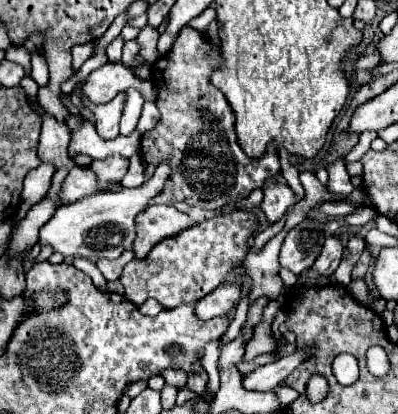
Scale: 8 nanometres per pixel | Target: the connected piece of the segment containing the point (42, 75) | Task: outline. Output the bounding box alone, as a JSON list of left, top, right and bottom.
[31,51,49,87]

